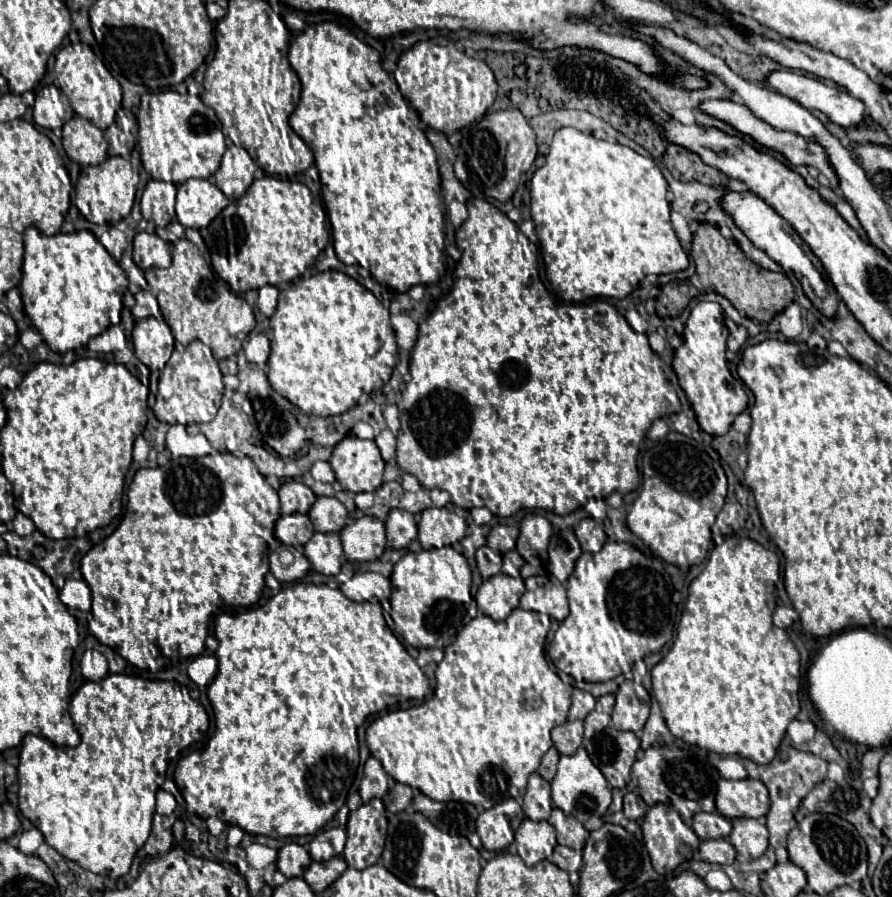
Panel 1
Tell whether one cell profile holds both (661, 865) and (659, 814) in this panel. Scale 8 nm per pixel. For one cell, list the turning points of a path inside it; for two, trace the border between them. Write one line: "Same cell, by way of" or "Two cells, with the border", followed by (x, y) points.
Same cell, by way of (667, 851), (665, 825)

